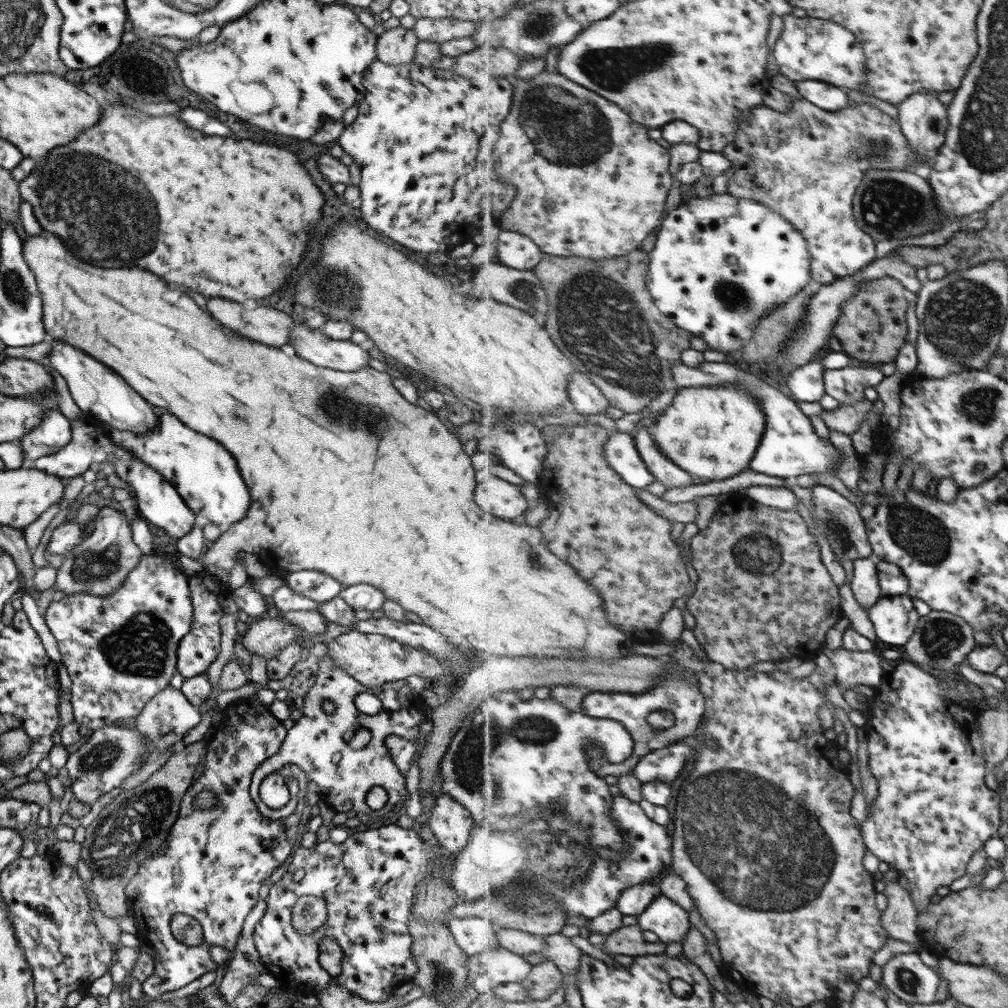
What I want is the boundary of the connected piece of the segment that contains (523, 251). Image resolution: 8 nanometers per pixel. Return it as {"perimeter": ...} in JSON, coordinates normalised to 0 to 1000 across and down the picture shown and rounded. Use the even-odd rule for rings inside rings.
{"perimeter":[[[498,229],[494,234],[493,260],[513,268],[530,268],[541,251],[523,233]]]}

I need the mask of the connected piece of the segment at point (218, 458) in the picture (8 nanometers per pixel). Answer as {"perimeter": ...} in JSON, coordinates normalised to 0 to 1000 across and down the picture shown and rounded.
{"perimeter":[[[158,407],[158,411],[152,426],[142,432],[107,426],[106,433],[169,478],[190,510],[201,512],[219,529],[223,528],[244,511],[248,501],[233,455],[213,437],[188,427],[170,410]]]}

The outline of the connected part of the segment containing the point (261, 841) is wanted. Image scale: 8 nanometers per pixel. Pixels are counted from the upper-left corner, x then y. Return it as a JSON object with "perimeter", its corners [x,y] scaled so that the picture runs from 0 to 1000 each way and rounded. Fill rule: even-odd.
{"perimeter":[[[255,690],[239,692],[229,696],[223,703],[223,710],[217,715],[208,733],[204,734],[204,747],[200,752],[201,768],[193,774],[193,778],[187,780],[178,795],[174,815],[168,821],[163,836],[147,850],[144,850],[135,861],[135,866],[124,878],[122,887],[125,898],[134,917],[135,927],[143,935],[153,940],[155,947],[152,951],[152,965],[139,975],[141,986],[145,991],[157,990],[162,984],[176,982],[197,970],[202,964],[211,964],[214,956],[207,950],[205,942],[208,938],[219,938],[223,942],[232,940],[239,925],[241,914],[247,903],[256,894],[255,883],[266,875],[269,865],[281,855],[285,855],[291,845],[295,827],[297,827],[297,813],[299,804],[303,799],[302,790],[305,788],[303,768],[295,761],[288,760],[289,772],[295,775],[296,787],[292,805],[283,812],[269,813],[254,803],[246,787],[249,770],[258,756],[271,750],[279,740],[284,724],[279,715],[267,705],[266,699],[261,699]],[[235,700],[241,704],[241,712],[237,713]],[[200,784],[213,787],[216,794],[211,802],[198,804],[189,798],[190,792]],[[172,907],[183,907],[197,915],[199,919],[200,935],[195,938],[186,938],[170,931],[168,914]]]}

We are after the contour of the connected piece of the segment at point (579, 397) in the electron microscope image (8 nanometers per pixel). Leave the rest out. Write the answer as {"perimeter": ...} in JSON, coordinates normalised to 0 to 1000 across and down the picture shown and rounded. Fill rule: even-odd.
{"perimeter":[[[577,369],[569,371],[565,381],[565,397],[572,409],[581,411],[598,411],[606,403],[606,398]]]}

